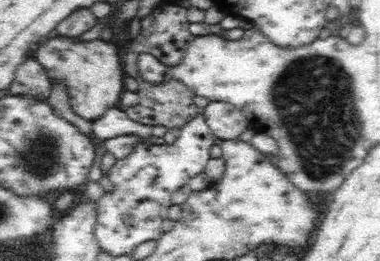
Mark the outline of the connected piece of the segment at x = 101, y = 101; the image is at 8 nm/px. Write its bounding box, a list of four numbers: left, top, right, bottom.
[31,34,126,121]

